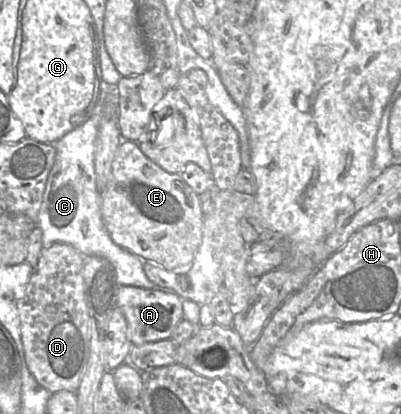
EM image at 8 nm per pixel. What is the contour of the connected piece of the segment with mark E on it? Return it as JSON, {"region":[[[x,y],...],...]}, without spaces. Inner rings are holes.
{"region":[[[122,140],[107,186],[100,194],[101,216],[113,242],[136,257],[143,257],[166,270],[187,265],[202,242],[204,214],[199,195],[185,182],[181,174],[170,174],[151,161],[140,150],[138,143]]]}

